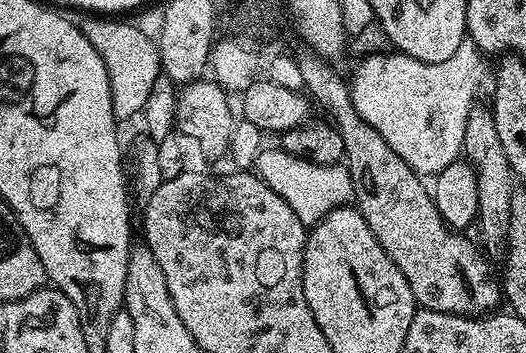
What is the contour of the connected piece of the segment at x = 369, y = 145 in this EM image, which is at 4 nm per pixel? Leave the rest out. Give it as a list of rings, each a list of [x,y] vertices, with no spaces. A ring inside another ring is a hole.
[[[311,53],[303,54],[295,56],[298,69],[302,69],[303,90],[313,100],[324,99],[329,113],[332,114],[331,122],[342,137],[343,162],[350,173],[355,206],[362,213],[366,225],[370,225],[370,233],[378,237],[378,245],[386,249],[386,257],[390,257],[390,261],[398,265],[402,277],[406,277],[406,285],[410,285],[410,293],[416,298],[417,308],[473,317],[484,317],[495,312],[499,308],[496,306],[502,303],[502,283],[497,276],[496,279],[492,276],[492,267],[484,260],[485,252],[479,246],[476,248],[464,236],[467,234],[445,225],[438,213],[438,205],[434,205],[431,190],[426,186],[425,180],[417,175],[402,157],[394,153],[394,149],[382,139],[381,134],[371,128],[355,111],[349,95],[349,82],[345,78],[339,79],[328,68],[331,66],[325,65],[317,56]]]

